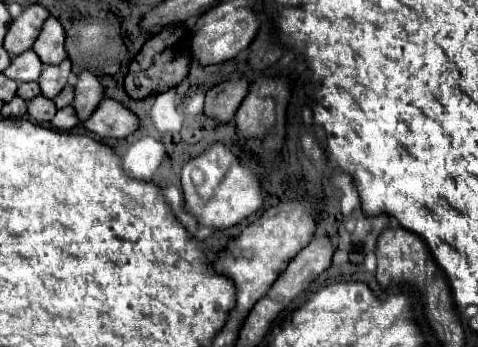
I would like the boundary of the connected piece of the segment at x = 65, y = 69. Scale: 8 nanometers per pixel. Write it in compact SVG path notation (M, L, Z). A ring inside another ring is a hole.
M63 60L57 66L45 66L43 74L39 78L41 94L47 96L47 98L55 98L63 90L63 86L67 84L69 72L71 72L71 62L69 60Z

